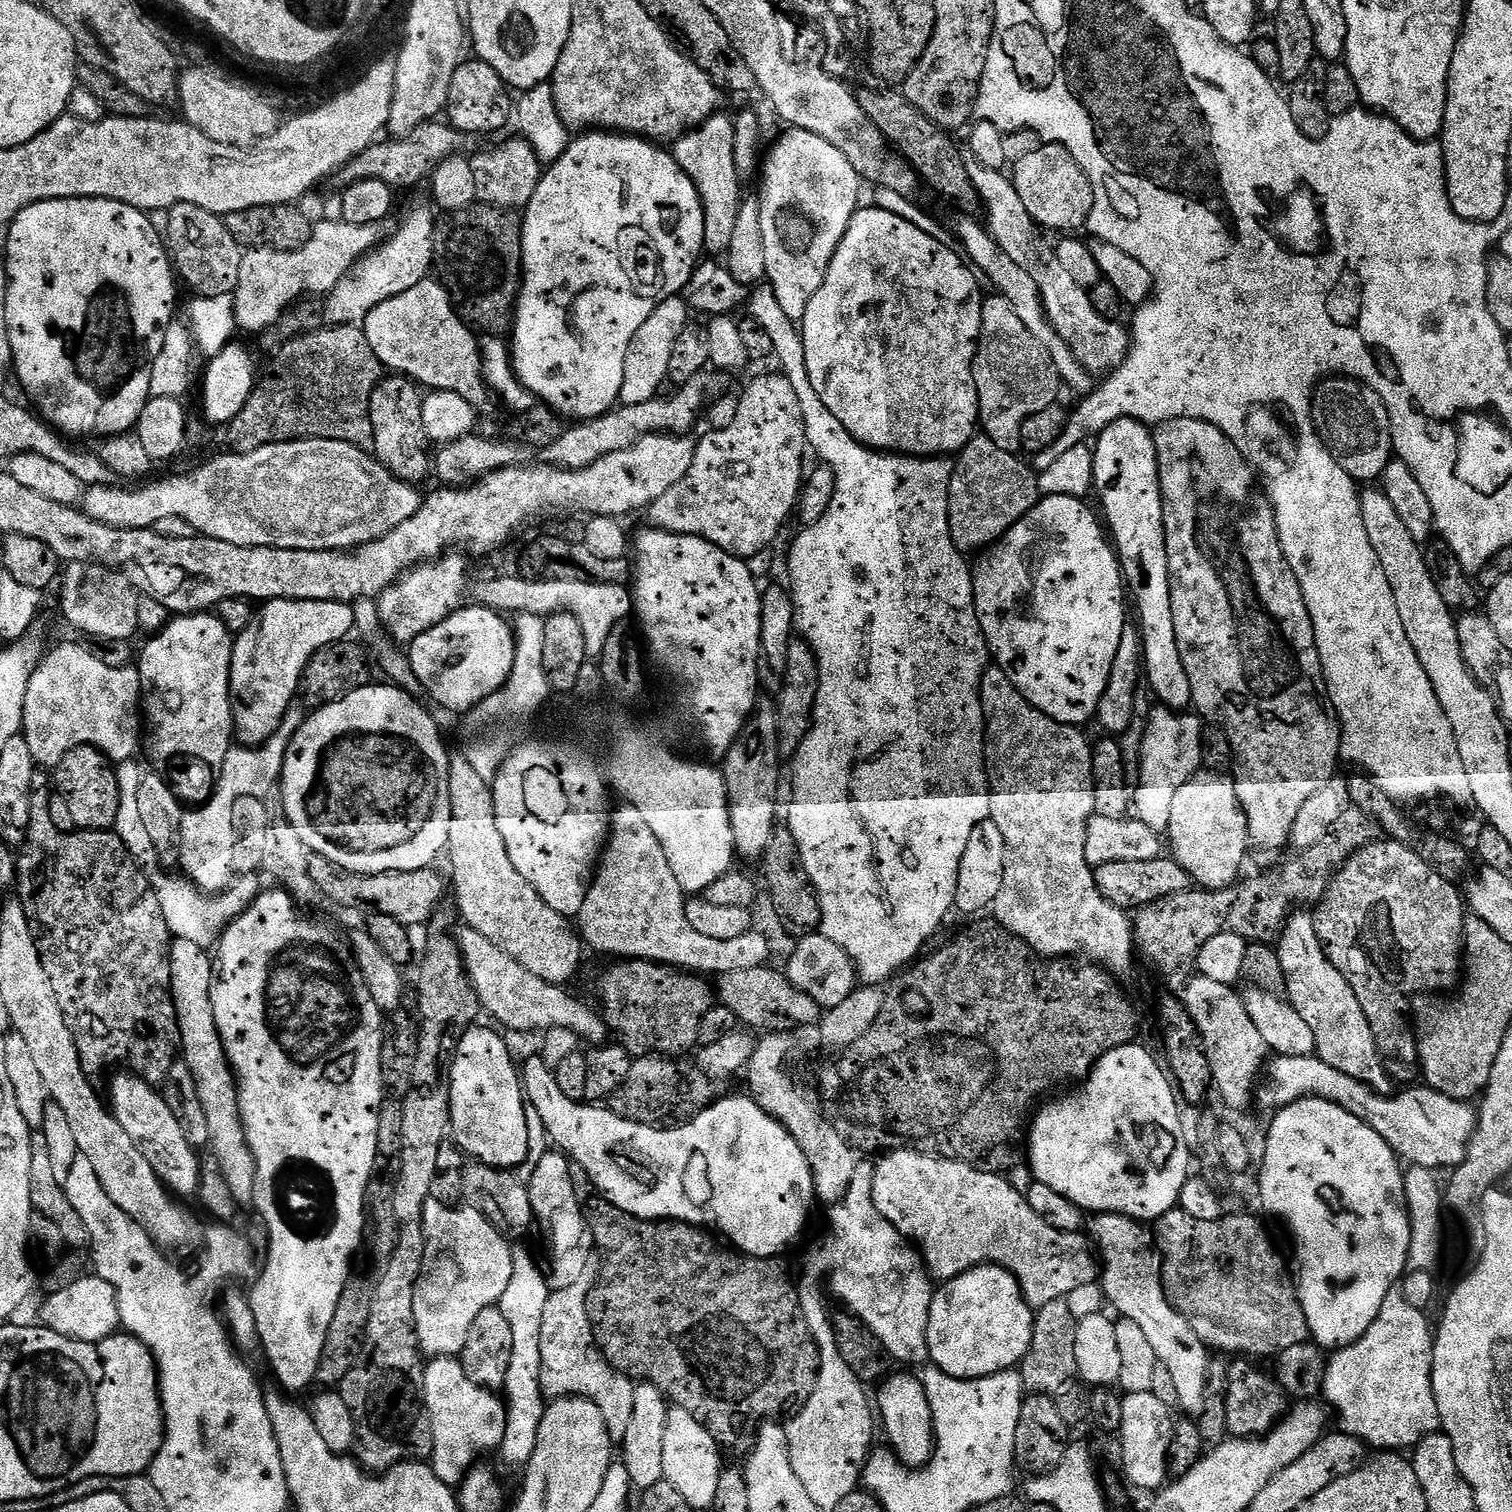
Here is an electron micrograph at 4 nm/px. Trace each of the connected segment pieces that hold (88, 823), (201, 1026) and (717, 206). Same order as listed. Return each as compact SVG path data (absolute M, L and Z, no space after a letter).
M83 744L66 754L54 769L55 791L66 798L76 828L80 830L112 830L116 826L116 808L120 804L120 787L113 761L94 746Z
M173 939L170 974L180 1027L180 1052L198 1082L198 1098L202 1098L206 1122L210 1125L211 1155L219 1161L220 1169L237 1201L251 1201L256 1190L256 1158L248 1145L244 1119L240 1116L240 1090L236 1073L232 1070L232 1063L218 1034L218 1022L214 1022L214 960L209 949L197 946L194 942Z
M717 114L697 124L684 133L671 145L672 157L688 173L700 192L700 201L704 203L704 247L710 253L727 253L734 226L738 222L742 195L742 181L738 166L734 166L734 126L733 117Z

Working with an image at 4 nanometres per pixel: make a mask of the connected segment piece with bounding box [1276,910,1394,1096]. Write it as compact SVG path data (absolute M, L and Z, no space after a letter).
M1293 911L1288 923L1284 925L1276 953L1288 983L1286 999L1314 1033L1315 1055L1326 1062L1326 1066L1334 1066L1334 1070L1342 1070L1344 1074L1350 1074L1350 1078L1358 1078L1358 1082L1370 1086L1383 1096L1393 1095L1394 1081L1376 1045L1374 1030L1370 1030L1370 1022L1350 982L1346 982L1343 974L1324 953L1311 911Z

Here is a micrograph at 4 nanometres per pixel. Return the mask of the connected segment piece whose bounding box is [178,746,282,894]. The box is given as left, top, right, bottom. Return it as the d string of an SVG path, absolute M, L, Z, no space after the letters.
M244 746L229 748L216 790L197 812L185 811L180 827L180 851L178 861L183 875L187 876L201 892L215 894L223 892L234 879L234 802L243 796L268 798L279 785L281 761L264 760L260 750L249 750Z

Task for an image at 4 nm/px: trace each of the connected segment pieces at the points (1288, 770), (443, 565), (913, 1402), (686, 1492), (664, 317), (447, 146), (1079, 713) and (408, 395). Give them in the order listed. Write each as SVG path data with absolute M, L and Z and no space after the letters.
M1178 418L1167 420L1155 429L1156 461L1160 475L1160 497L1164 511L1164 537L1166 538L1166 558L1168 559L1168 581L1170 582L1170 614L1174 614L1174 634L1178 642L1178 654L1182 658L1182 666L1186 670L1186 678L1190 678L1191 707L1209 725L1223 730L1226 738L1230 738L1232 759L1234 761L1234 779L1236 793L1248 819L1248 839L1254 849L1254 856L1272 866L1281 859L1280 851L1289 847L1294 824L1298 822L1298 814L1302 814L1302 806L1318 794L1326 785L1333 783L1336 772L1336 760L1340 755L1340 718L1336 715L1336 707L1328 697L1328 679L1324 676L1322 658L1316 649L1314 626L1310 618L1310 610L1306 610L1306 602L1302 594L1302 586L1298 586L1298 578L1294 578L1294 570L1286 562L1286 554L1280 545L1280 535L1276 525L1276 515L1267 495L1262 491L1252 467L1246 458L1214 426L1205 420L1194 418Z
M445 554L437 559L429 560L423 564L416 565L415 568L408 569L407 572L404 573L403 576L399 576L399 578L396 579L393 584L390 585L388 589L386 589L385 592L380 593L378 599L376 600L376 606L378 608L378 614L380 615L380 623L387 635L391 637L393 641L397 645L400 646L408 646L411 645L411 642L414 638L418 638L418 634L422 634L426 630L430 630L433 628L435 624L438 622L442 622L446 617L448 617L451 612L456 612L459 610L460 607L462 607L462 601L460 600L463 598L463 596L466 596L466 588L464 592L464 560L465 557L460 554Z
M900 1370L889 1375L879 1385L880 1393L874 1396L878 1416L884 1419L884 1432L888 1435L887 1443L896 1457L907 1468L923 1468L932 1460L932 1451L936 1449L936 1431L932 1421L932 1407L924 1389L924 1381L919 1375L911 1376L911 1371Z
M669 1407L666 1418L666 1434L662 1437L662 1470L664 1479L686 1498L686 1502L693 1510L711 1509L714 1494L718 1490L718 1478L722 1461L722 1449L715 1438L706 1431L702 1422L690 1414L690 1410Z
M674 295L661 300L660 305L654 310L654 314L650 314L650 318L646 318L646 322L642 322L638 334L634 334L626 354L626 366L619 398L621 405L652 400L663 389L660 387L666 384L674 342L678 342L678 334L682 334L682 330L689 327L690 324L690 320L688 320L689 305L685 301L684 305L680 299L679 295Z
M429 122L418 126L408 136L387 139L371 144L369 148L362 150L362 154L358 154L351 162L344 165L334 177L335 183L347 186L363 180L377 180L386 182L394 190L412 188L423 180L425 183L432 172L442 162L446 162L446 158L467 153L470 136L467 132L459 132L447 122Z
M1045 496L1041 498L1002 539L997 540L979 557L981 560L972 568L974 606L984 641L988 643L988 651L995 667L1002 669L1006 678L1010 678L1010 682L1014 682L1014 686L1026 698L1026 702L1030 702L1035 708L1042 710L1042 714L1063 724L1073 726L1084 726L1088 719L1091 721L1095 717L1096 708L1100 705L1100 699L1106 690L1106 682L1110 678L1110 670L1114 666L1114 654L1118 654L1118 642L1122 642L1122 630L1126 623L1123 604L1124 596L1126 600L1126 581L1120 561L1098 516L1098 521L1096 521L1095 514L1084 503L1083 499L1074 496Z
M399 374L385 375L380 381L380 385L374 390L370 398L370 418L372 419L372 452L390 474L394 474L399 480L405 480L407 484L419 485L419 480L424 480L434 468L434 460L428 456L428 447L430 441L426 434L426 426L422 426L422 406L424 405L424 396L421 389L407 376Z

